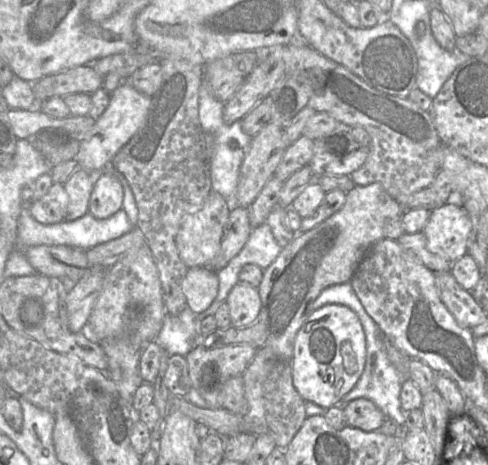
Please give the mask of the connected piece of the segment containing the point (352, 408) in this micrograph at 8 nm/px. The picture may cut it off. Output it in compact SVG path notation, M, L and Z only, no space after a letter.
M366 398L355 399L342 408L348 425L365 432L377 431L386 420L384 413Z

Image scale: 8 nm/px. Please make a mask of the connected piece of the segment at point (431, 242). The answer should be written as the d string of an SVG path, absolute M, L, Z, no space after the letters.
M447 202L430 211L423 229L430 252L455 262L467 254L467 240L472 224L459 202Z

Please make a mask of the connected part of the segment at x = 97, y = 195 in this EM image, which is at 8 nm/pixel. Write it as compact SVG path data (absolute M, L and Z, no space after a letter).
M101 172L94 184L89 212L97 219L106 219L122 209L124 190L112 172Z

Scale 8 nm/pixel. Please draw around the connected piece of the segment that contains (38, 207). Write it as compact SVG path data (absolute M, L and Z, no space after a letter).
M54 183L40 200L28 204L28 211L41 224L56 224L65 220L68 203L64 184Z

